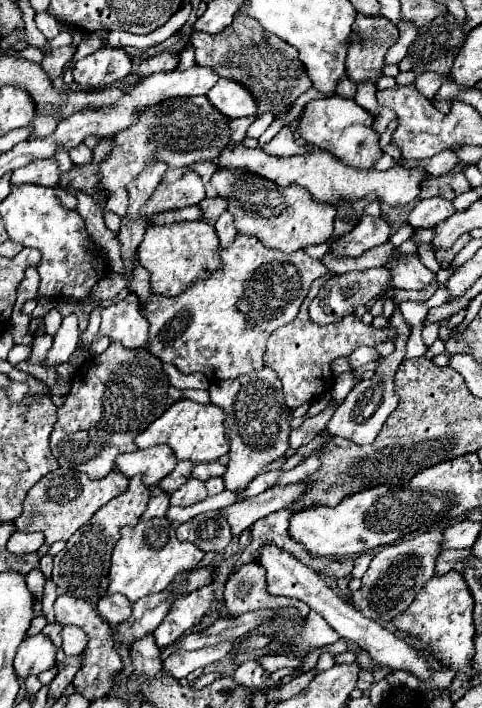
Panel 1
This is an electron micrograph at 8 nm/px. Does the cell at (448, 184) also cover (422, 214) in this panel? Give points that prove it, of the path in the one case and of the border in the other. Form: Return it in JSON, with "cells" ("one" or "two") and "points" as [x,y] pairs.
{"cells":"two","points":[[421,199],[432,199],[435,197],[442,197],[444,198],[444,200],[452,201]]}

